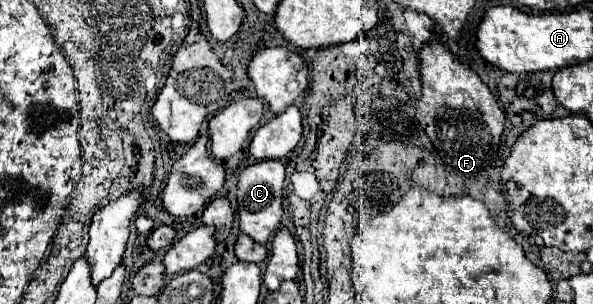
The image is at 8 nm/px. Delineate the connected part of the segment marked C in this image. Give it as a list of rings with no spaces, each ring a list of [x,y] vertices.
[[[263,160],[247,166],[239,174],[237,182],[239,228],[243,234],[251,236],[259,244],[267,244],[269,236],[279,228],[279,220],[283,216],[283,206],[281,206],[283,182],[285,182],[285,166],[281,160]]]

